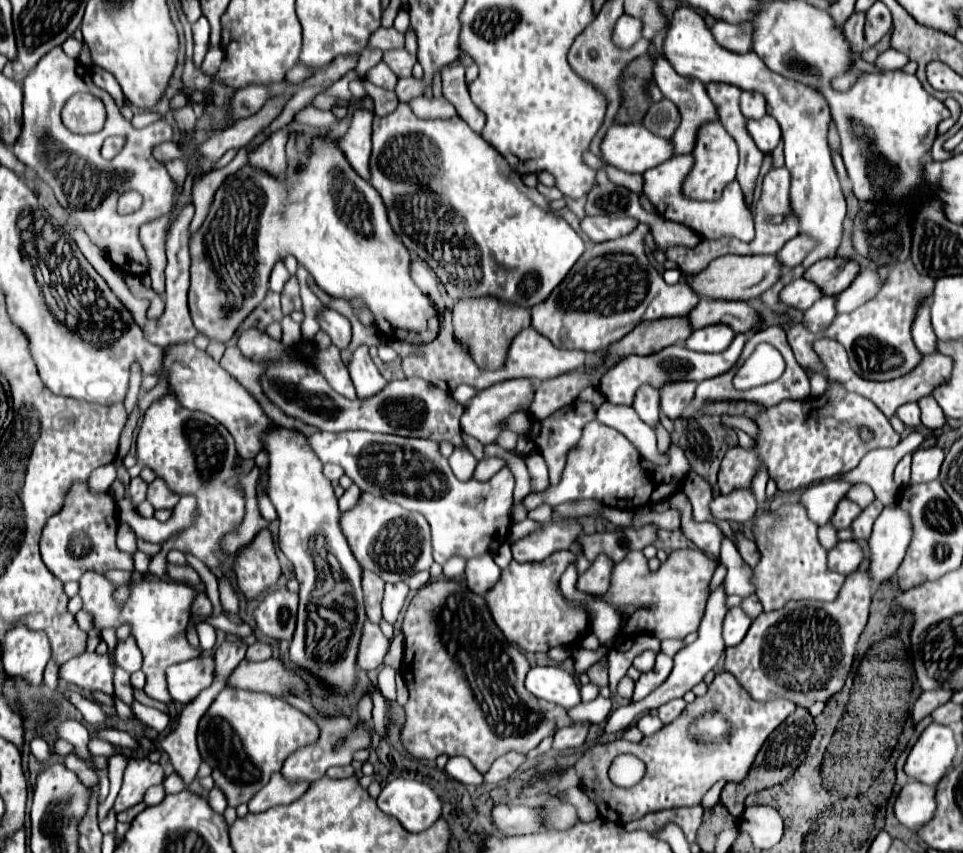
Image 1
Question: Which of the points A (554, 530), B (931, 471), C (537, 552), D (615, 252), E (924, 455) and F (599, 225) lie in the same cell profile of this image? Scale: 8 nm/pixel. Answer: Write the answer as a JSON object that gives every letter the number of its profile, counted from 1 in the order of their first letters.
{"A":1,"B":2,"C":1,"D":3,"E":2,"F":4}

